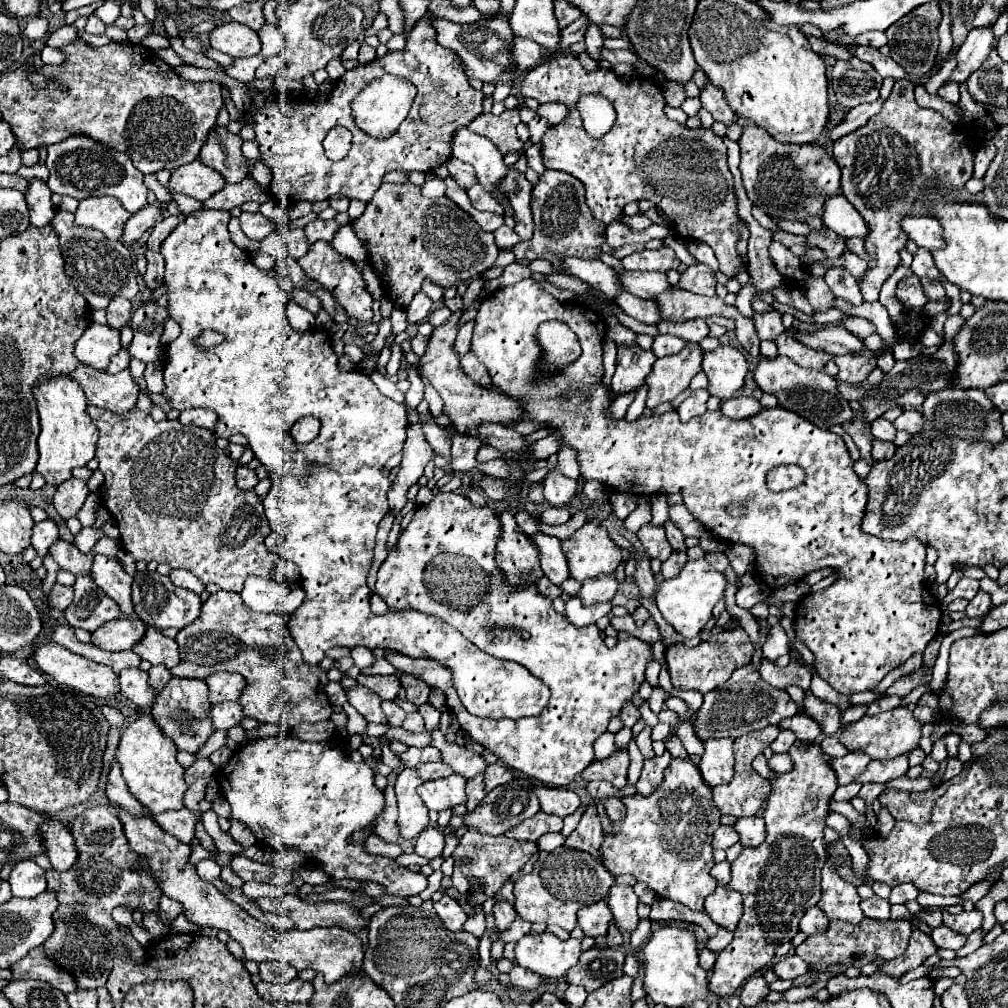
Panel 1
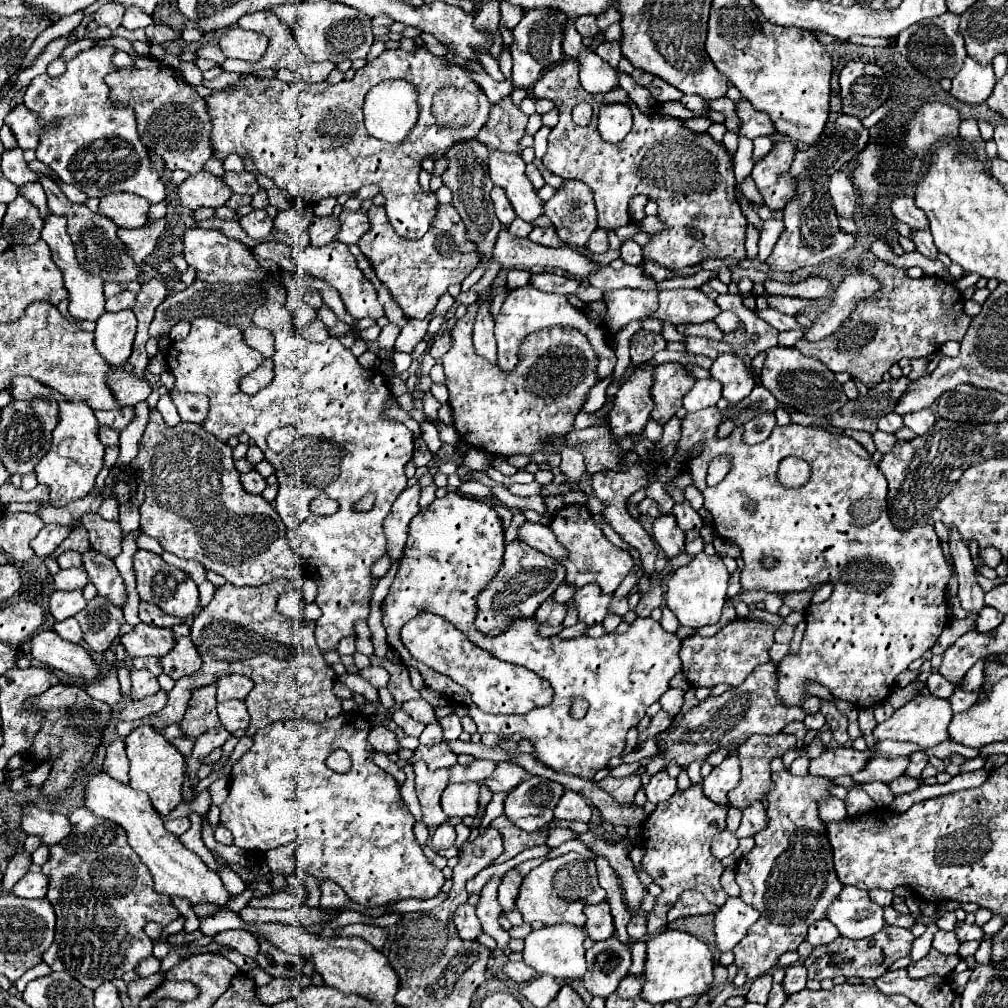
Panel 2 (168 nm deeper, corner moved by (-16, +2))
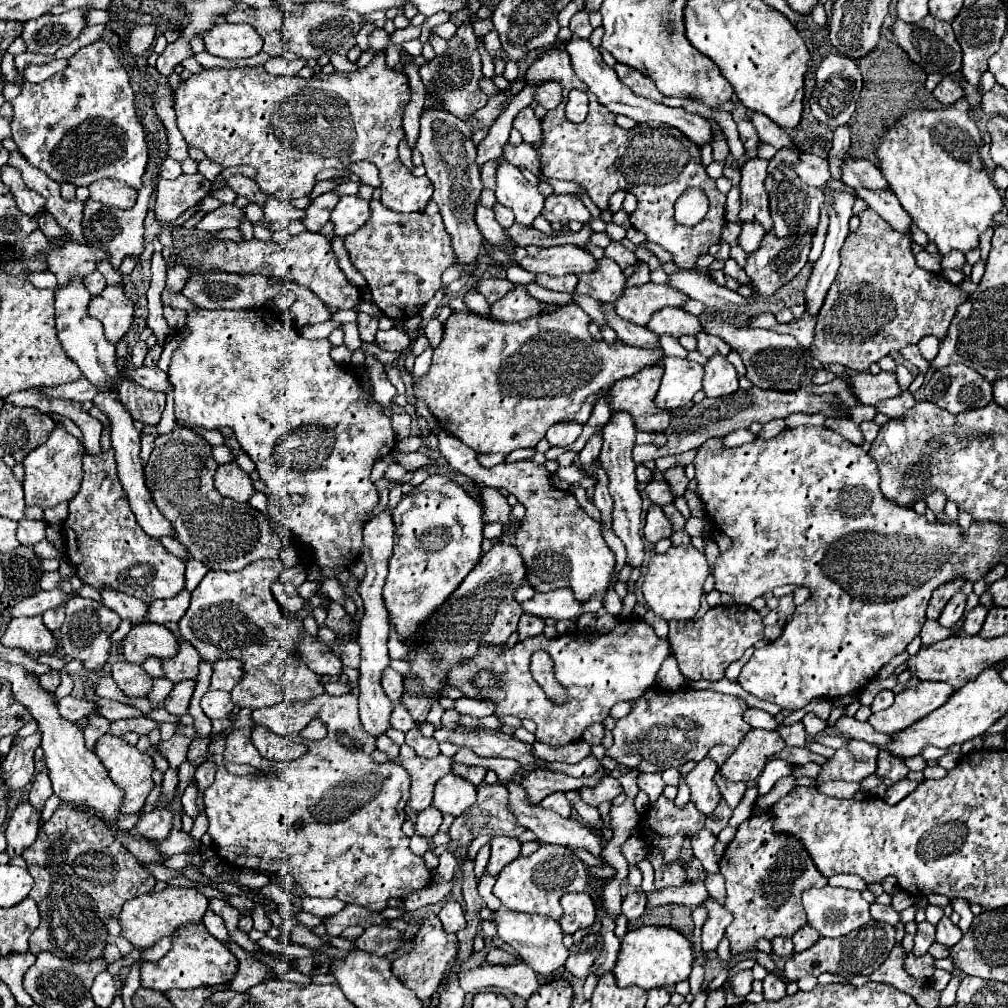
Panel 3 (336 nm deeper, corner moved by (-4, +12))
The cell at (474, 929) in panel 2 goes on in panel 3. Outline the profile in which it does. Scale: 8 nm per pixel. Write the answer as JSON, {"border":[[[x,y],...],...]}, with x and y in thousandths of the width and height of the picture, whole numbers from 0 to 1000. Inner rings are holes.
{"border":[[[442,894],[442,898],[440,898],[438,904],[435,906],[435,910],[437,910],[442,926],[454,926],[456,922],[462,920],[460,902],[456,900],[454,894]]]}

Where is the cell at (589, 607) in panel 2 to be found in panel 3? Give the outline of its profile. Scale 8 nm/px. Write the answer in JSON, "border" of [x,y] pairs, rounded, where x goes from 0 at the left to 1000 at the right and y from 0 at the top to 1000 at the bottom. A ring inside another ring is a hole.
{"border":[[[550,584],[544,588],[532,588],[526,596],[518,598],[520,608],[548,614],[569,614],[577,606],[577,598],[571,596],[567,584]]]}

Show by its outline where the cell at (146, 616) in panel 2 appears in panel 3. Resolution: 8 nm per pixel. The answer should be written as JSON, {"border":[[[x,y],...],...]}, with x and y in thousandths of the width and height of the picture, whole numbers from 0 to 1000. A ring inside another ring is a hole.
{"border":[[[185,584],[179,586],[171,594],[151,596],[145,606],[145,616],[159,618],[159,620],[163,620],[167,616],[179,616],[179,612],[185,608],[187,600],[188,600],[188,588]]]}

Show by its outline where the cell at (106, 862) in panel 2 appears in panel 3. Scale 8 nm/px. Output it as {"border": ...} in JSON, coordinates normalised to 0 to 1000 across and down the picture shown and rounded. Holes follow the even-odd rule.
{"border":[[[62,797],[50,814],[46,814],[36,834],[22,846],[28,856],[30,868],[34,872],[34,880],[30,890],[38,896],[40,904],[40,920],[30,928],[30,945],[38,947],[40,943],[48,943],[58,951],[75,953],[75,955],[91,955],[101,949],[101,943],[107,936],[107,916],[109,912],[117,912],[121,900],[127,892],[133,892],[143,886],[151,886],[155,872],[153,868],[141,860],[121,838],[115,834],[105,820],[105,816],[93,807],[73,803],[67,797]]]}

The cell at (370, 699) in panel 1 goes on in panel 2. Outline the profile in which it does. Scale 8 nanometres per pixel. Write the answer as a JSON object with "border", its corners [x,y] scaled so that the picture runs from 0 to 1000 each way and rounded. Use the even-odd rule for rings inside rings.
{"border":[[[341,668],[341,670],[335,670],[333,674],[335,674],[337,678],[341,678],[347,686],[361,689],[365,695],[369,695],[369,697],[375,695],[375,686],[373,686],[361,672],[357,672],[357,670],[349,670],[349,668]]]}

